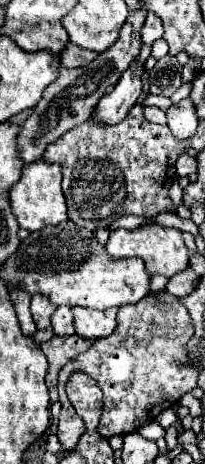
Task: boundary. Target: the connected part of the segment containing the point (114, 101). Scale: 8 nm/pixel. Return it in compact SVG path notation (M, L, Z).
M132 61L114 85L114 91L104 95L104 99L100 99L100 103L96 105L94 119L98 123L112 125L124 119L124 115L130 111L130 107L138 101L142 93L142 73L144 65L140 61Z

